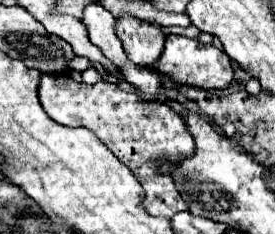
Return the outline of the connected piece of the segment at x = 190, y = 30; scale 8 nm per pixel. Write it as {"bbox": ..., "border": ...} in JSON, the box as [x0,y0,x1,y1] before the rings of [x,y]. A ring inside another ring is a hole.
{"bbox":[162,25,201,39],"border":[[[190,25],[187,28],[171,26],[171,27],[162,27],[162,29],[163,33],[165,33],[165,36],[170,34],[178,34],[192,39],[198,38],[198,36],[201,33],[201,31],[194,25]]]}

